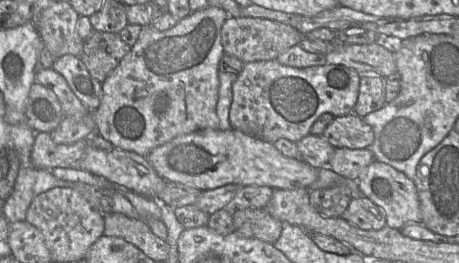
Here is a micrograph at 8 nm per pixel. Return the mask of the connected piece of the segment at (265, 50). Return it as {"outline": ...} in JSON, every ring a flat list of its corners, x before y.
{"outline":[[227,17,221,28,224,54,234,56,243,63,276,59,288,48,297,45,303,34,289,24,258,17]]}

